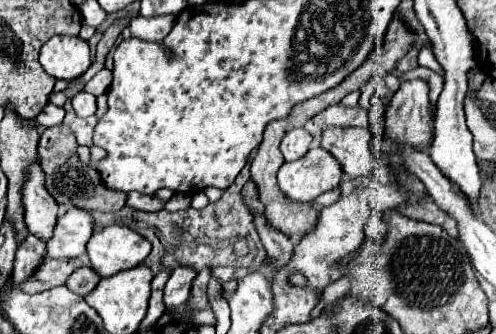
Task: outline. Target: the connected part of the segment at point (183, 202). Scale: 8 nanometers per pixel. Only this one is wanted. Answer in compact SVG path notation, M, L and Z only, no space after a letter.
M175 193L167 203L165 203L165 209L167 211L179 211L179 209L187 209L189 207L189 195L183 195L183 193Z

